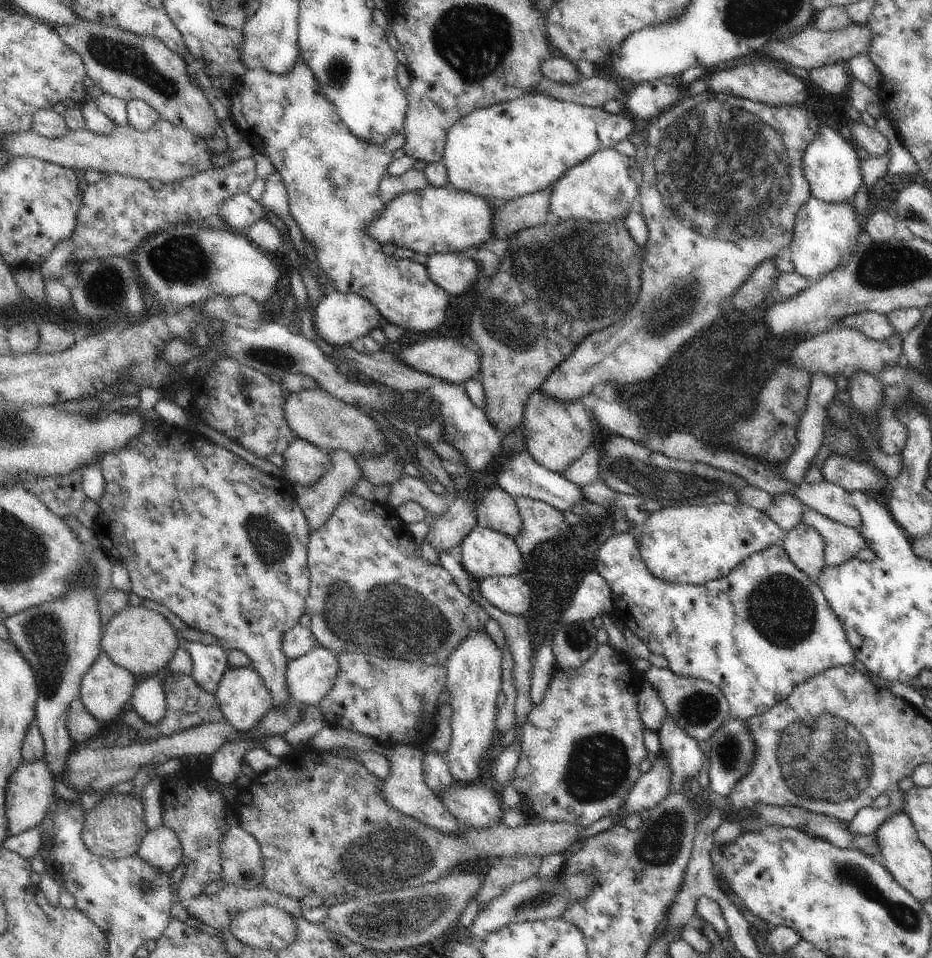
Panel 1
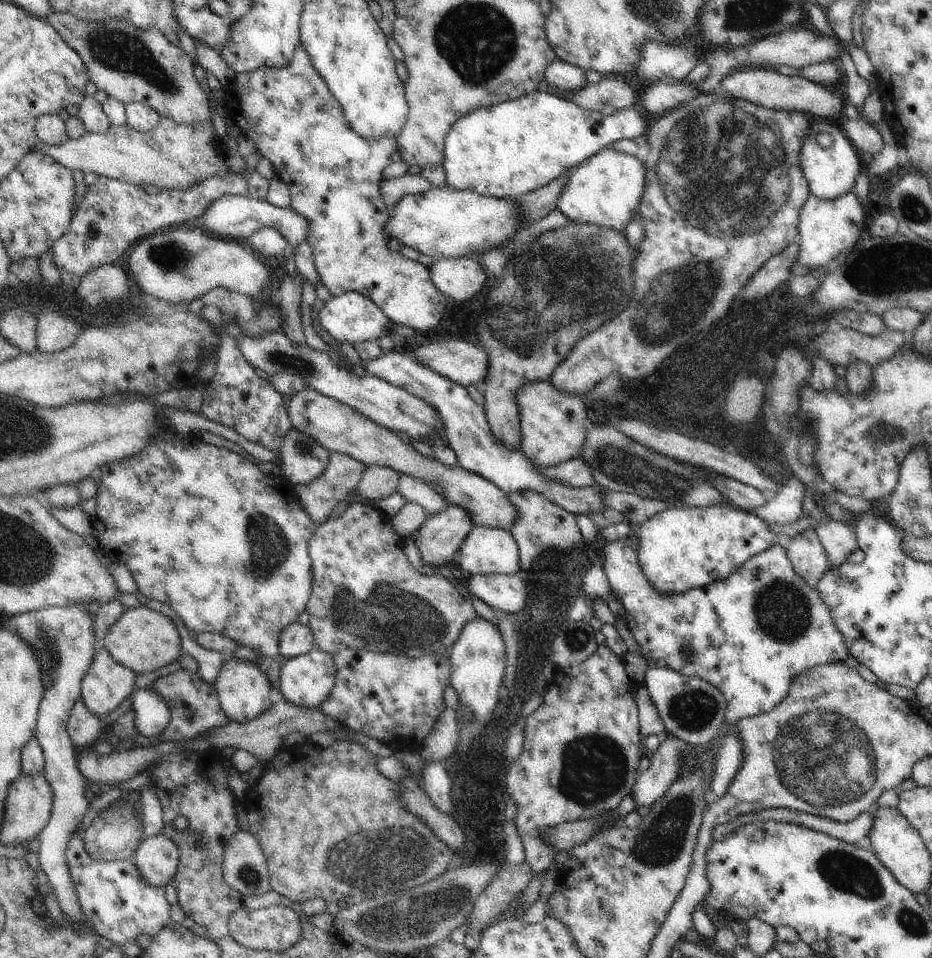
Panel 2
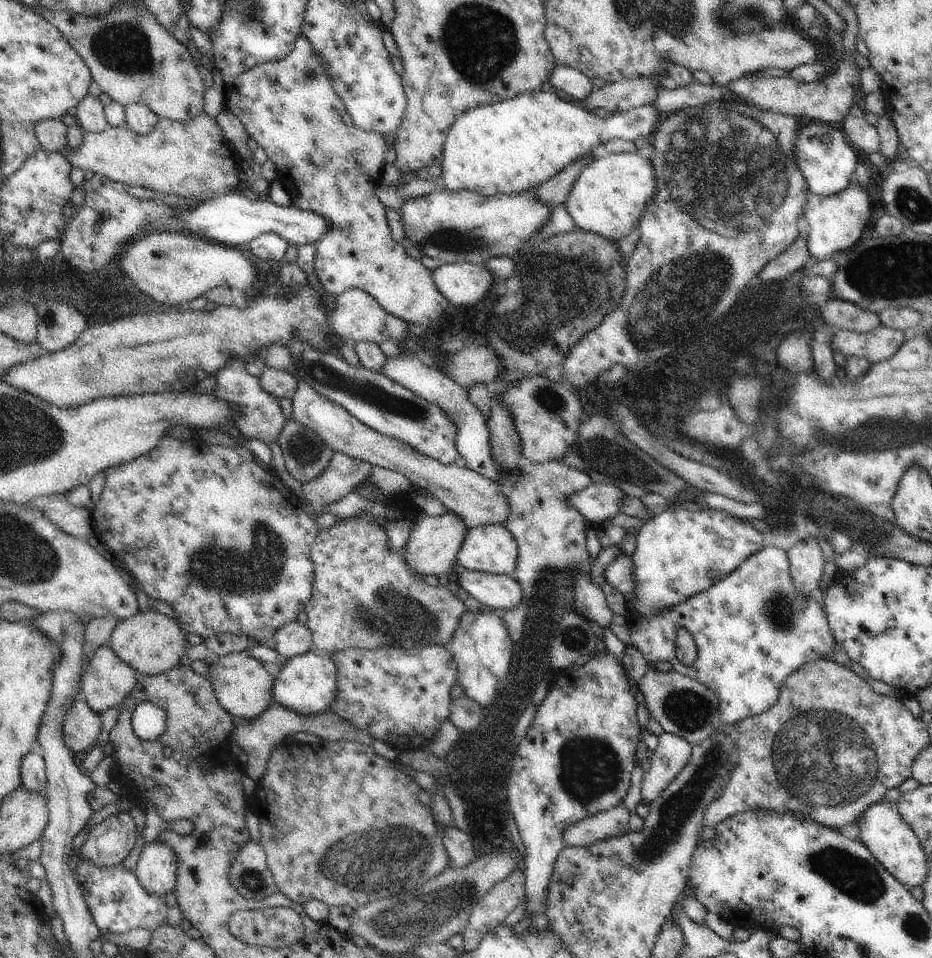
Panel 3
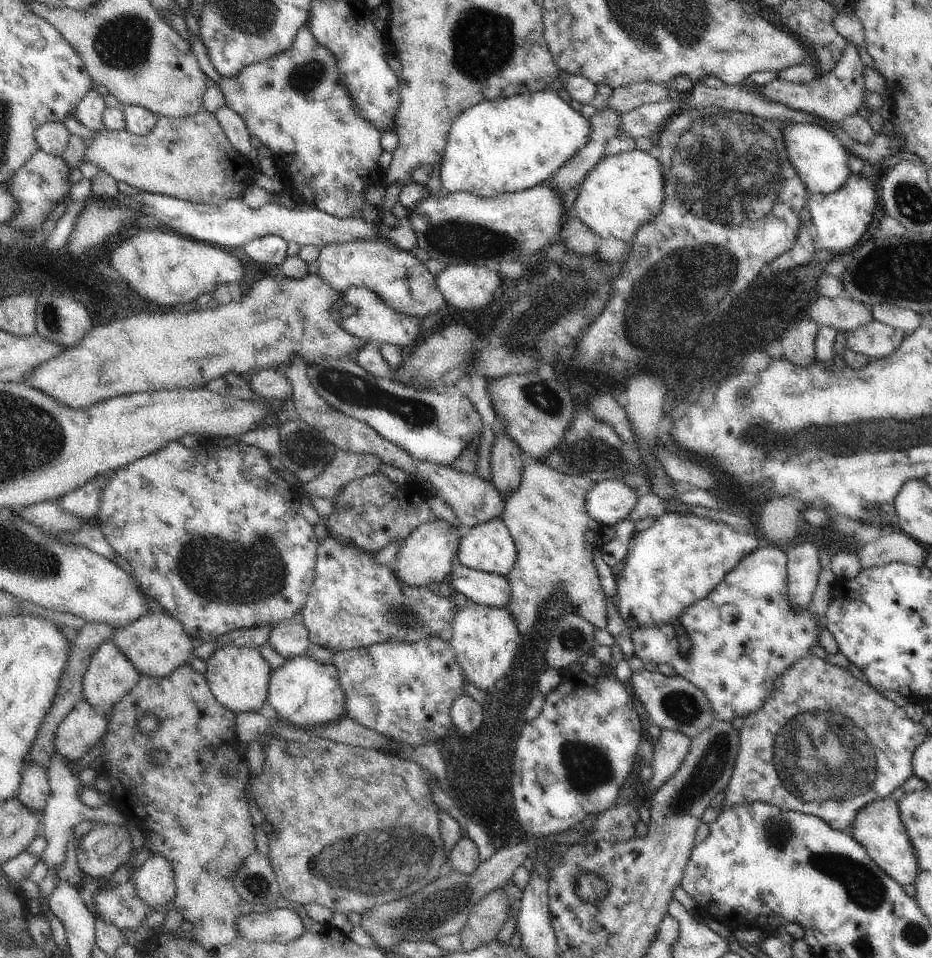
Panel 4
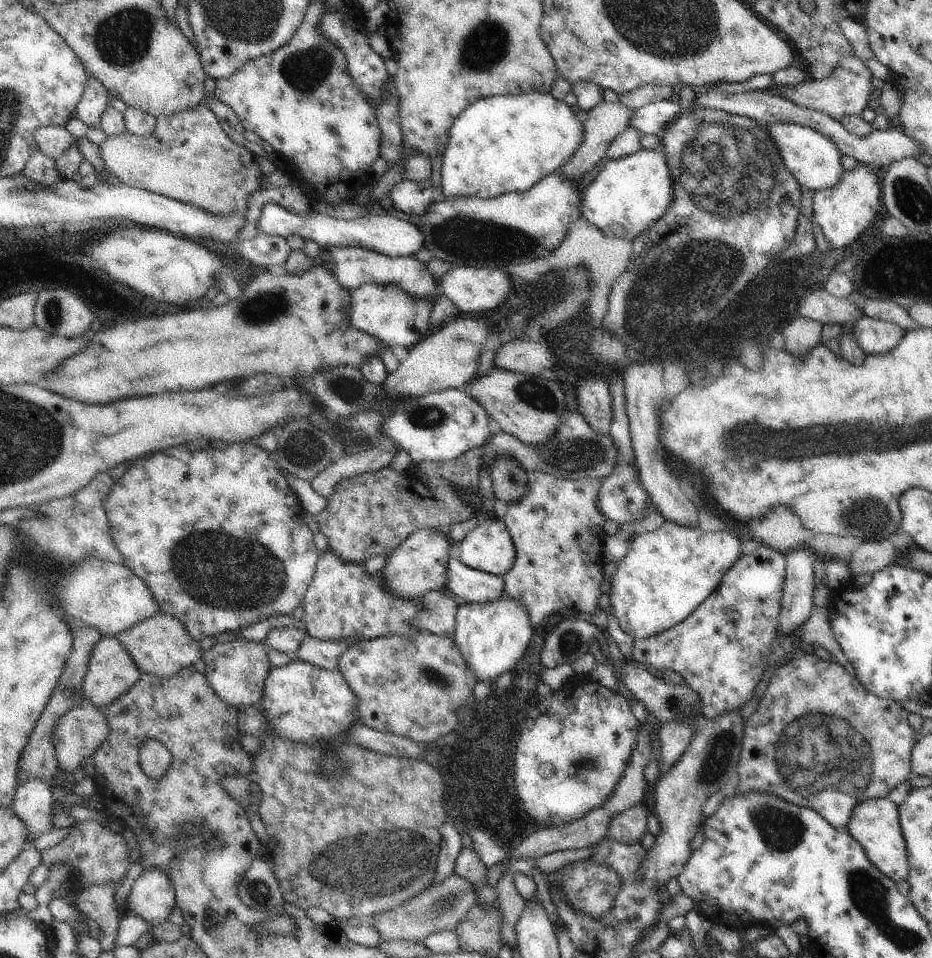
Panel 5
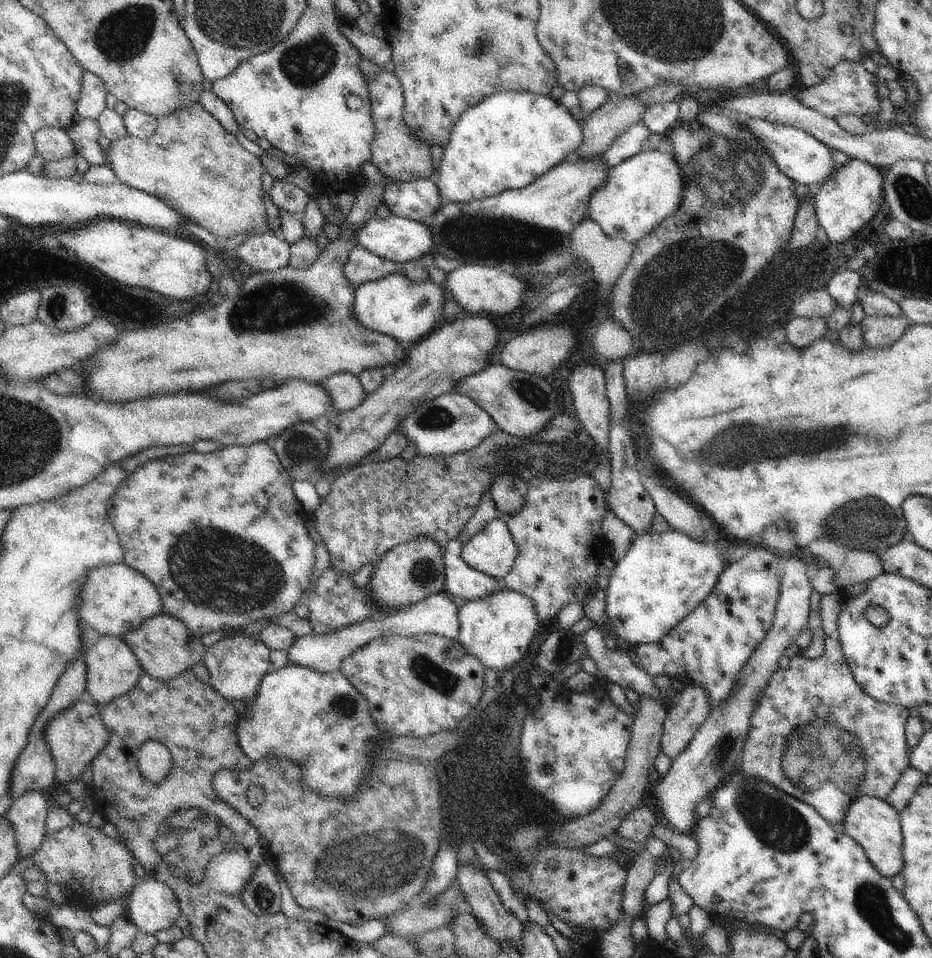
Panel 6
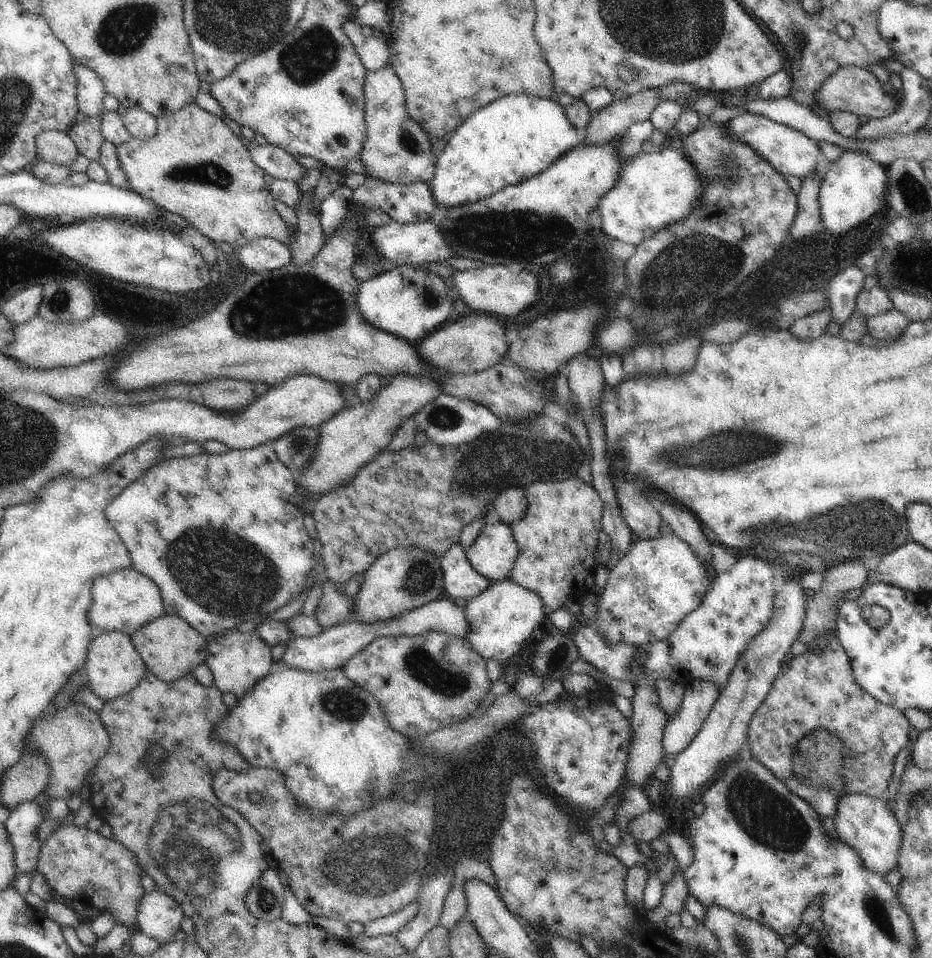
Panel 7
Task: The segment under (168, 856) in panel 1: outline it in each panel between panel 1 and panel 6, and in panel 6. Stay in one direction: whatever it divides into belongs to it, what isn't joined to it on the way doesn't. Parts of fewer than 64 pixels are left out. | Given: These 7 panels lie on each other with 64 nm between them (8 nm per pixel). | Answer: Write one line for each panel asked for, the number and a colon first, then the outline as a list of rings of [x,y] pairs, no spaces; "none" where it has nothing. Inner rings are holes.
2: [[[157,834],[141,842],[139,850],[135,852],[135,862],[143,876],[147,876],[149,884],[165,890],[169,880],[177,874],[179,850],[169,838]]]
3: [[[157,840],[147,844],[139,856],[137,876],[149,894],[165,898],[167,892],[175,892],[177,858],[173,848]]]
4: [[[151,854],[149,860],[137,870],[135,880],[143,902],[147,902],[153,908],[153,912],[165,914],[173,906],[177,888],[171,866],[161,854]]]
5: [[[155,866],[151,870],[145,868],[133,886],[129,902],[133,916],[141,916],[143,920],[151,922],[153,928],[167,922],[169,914],[175,910],[175,890],[165,870]]]
6: [[[145,878],[131,894],[129,912],[139,930],[153,936],[159,930],[173,926],[181,910],[171,888],[159,880]]]

